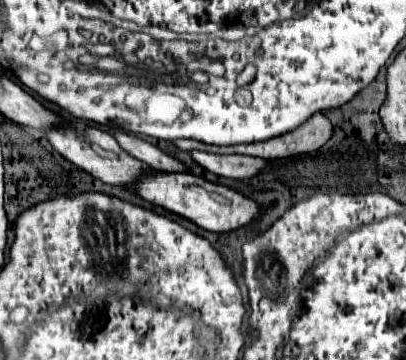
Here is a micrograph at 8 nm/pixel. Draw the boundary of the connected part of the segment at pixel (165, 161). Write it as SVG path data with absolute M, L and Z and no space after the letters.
M113 132L113 138L117 138L119 146L123 150L127 150L127 154L131 154L133 158L137 158L141 162L147 162L153 170L167 170L167 172L169 170L179 170L179 172L183 170L183 172L187 172L187 168L179 160L163 154L157 146L153 146L153 144L137 138L137 136L133 136L133 134Z

